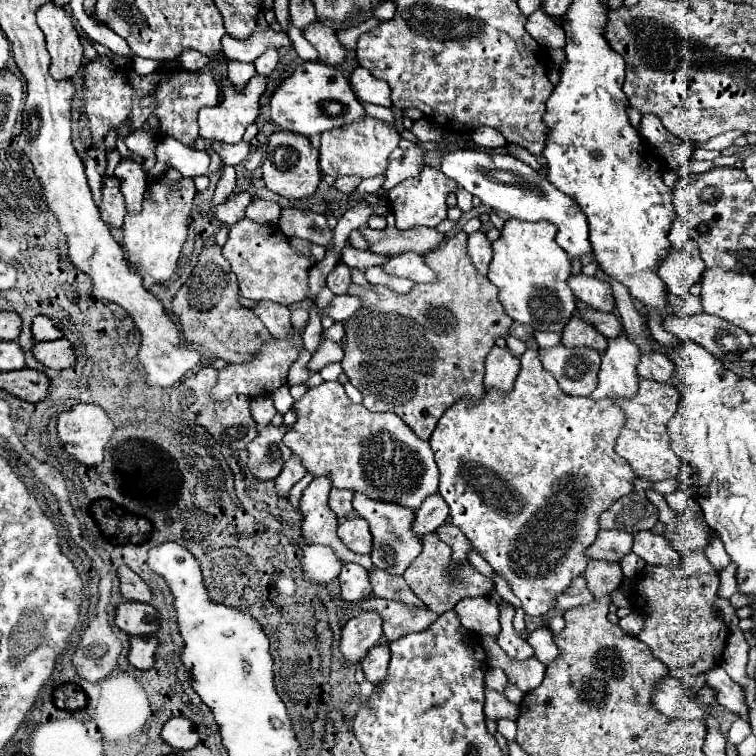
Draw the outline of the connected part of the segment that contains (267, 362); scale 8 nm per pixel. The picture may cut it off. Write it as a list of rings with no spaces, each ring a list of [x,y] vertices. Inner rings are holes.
[[[269,340],[261,346],[261,352],[255,356],[255,360],[247,362],[247,364],[229,364],[225,370],[219,370],[219,382],[213,388],[211,396],[213,400],[223,400],[229,398],[231,394],[245,394],[249,398],[257,398],[257,396],[267,396],[271,392],[275,392],[277,388],[281,388],[283,384],[287,384],[287,370],[289,366],[297,360],[297,348],[289,346],[283,340]]]

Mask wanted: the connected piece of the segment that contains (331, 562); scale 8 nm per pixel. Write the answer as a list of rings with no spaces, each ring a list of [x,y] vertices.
[[[305,546],[303,548],[303,572],[315,584],[329,584],[339,576],[343,562],[335,558],[335,550],[331,546]]]

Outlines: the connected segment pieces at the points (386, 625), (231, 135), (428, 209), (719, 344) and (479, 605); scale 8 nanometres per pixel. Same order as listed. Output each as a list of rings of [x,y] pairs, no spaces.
[[[367,598],[367,600],[355,604],[353,608],[347,604],[343,608],[343,614],[345,614],[345,618],[351,618],[351,616],[359,614],[361,610],[375,610],[377,614],[381,614],[383,632],[389,642],[397,640],[409,632],[421,632],[431,622],[437,620],[437,614],[431,610],[421,610],[421,608],[413,608],[413,606],[401,604],[401,602],[381,600],[381,598]]]
[[[255,74],[245,88],[237,88],[233,82],[229,82],[227,76],[223,76],[219,80],[219,88],[223,92],[223,102],[221,106],[213,106],[213,108],[203,108],[199,112],[199,136],[207,138],[207,140],[221,140],[221,142],[227,142],[227,144],[237,144],[241,142],[243,134],[245,134],[245,128],[255,122],[257,114],[259,114],[259,100],[261,96],[265,94],[267,86],[269,86],[269,76],[263,76],[263,74]]]
[[[425,166],[421,170],[421,174],[417,178],[405,180],[399,186],[395,186],[387,200],[389,200],[389,208],[397,218],[397,228],[399,230],[409,230],[415,226],[429,226],[435,228],[439,222],[443,222],[447,218],[447,204],[445,204],[445,196],[447,192],[455,192],[455,182],[451,182],[451,178],[447,178],[441,170],[429,168]]]
[[[671,314],[671,318],[667,318],[663,326],[677,338],[697,342],[715,358],[725,362],[741,360],[743,352],[751,346],[751,338],[743,330],[739,330],[739,326],[711,314],[697,314],[689,318]]]
[[[489,596],[489,598],[465,598],[463,602],[459,602],[453,608],[459,616],[459,622],[475,632],[475,634],[499,634],[499,608],[497,602]]]

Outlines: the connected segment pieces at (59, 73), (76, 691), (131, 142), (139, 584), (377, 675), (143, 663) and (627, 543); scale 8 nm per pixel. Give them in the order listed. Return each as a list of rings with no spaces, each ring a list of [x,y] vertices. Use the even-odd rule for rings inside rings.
[[[45,2],[37,10],[37,24],[45,34],[47,52],[51,54],[51,76],[53,78],[75,76],[85,56],[73,18],[53,2]]]
[[[63,684],[55,690],[55,706],[61,710],[83,710],[87,706],[87,694],[79,684]]]
[[[138,130],[125,138],[125,144],[143,158],[143,168],[149,171],[156,163],[156,141],[150,132]]]
[[[121,566],[119,570],[121,578],[121,592],[127,600],[137,600],[137,602],[151,602],[151,588],[139,574],[135,574],[129,566]]]
[[[377,644],[375,648],[371,648],[367,652],[367,658],[363,660],[365,678],[371,684],[379,684],[387,674],[387,666],[389,666],[389,646],[387,644]]]
[[[135,636],[135,638],[131,638],[129,662],[139,670],[153,668],[157,646],[159,646],[159,640],[155,636]]]
[[[599,530],[593,546],[587,548],[587,558],[619,562],[625,554],[631,552],[631,546],[633,534],[623,530]]]

